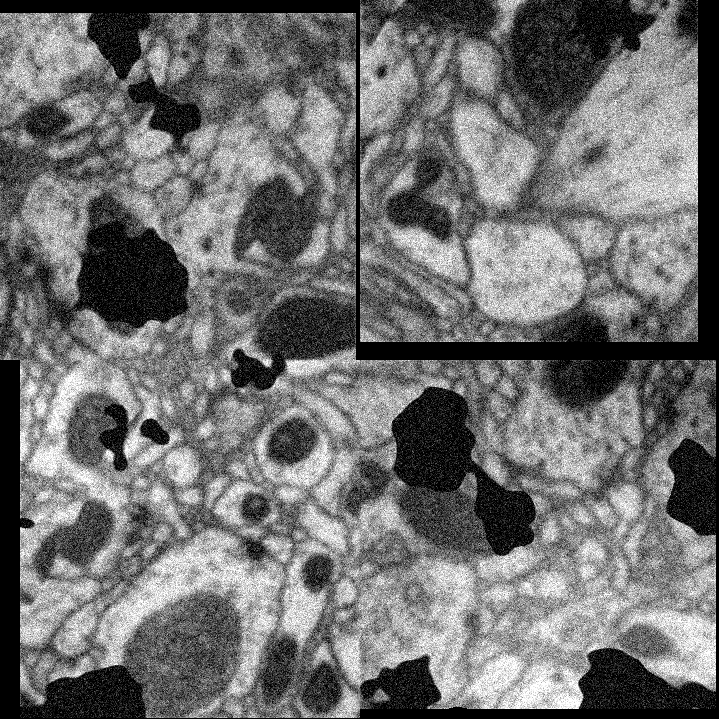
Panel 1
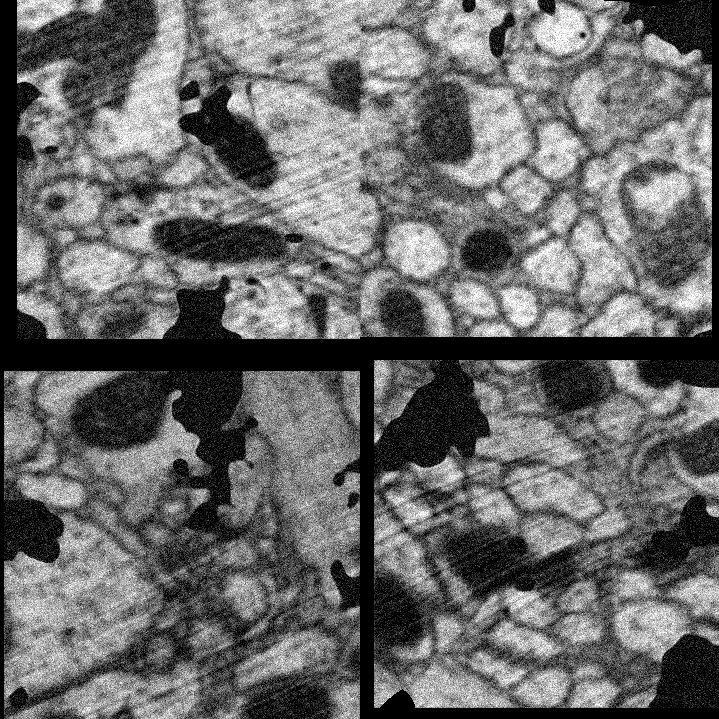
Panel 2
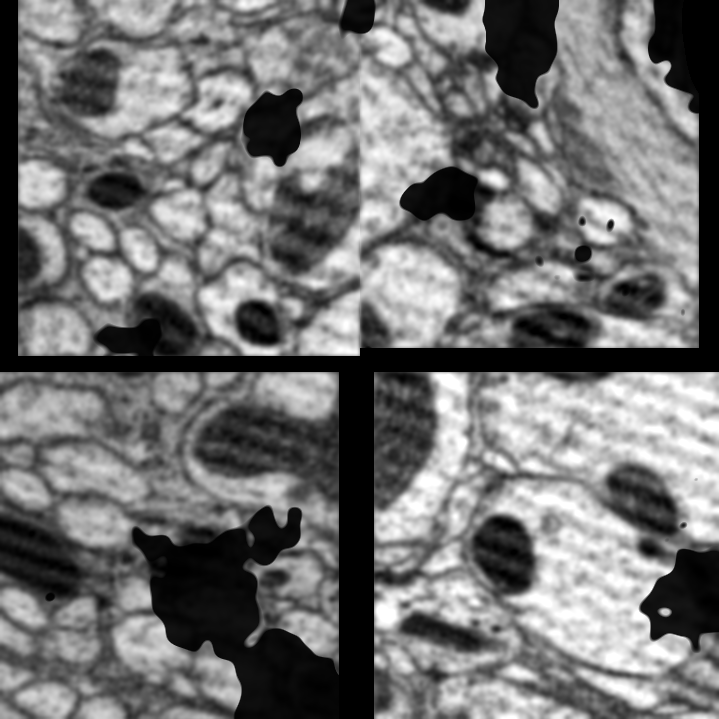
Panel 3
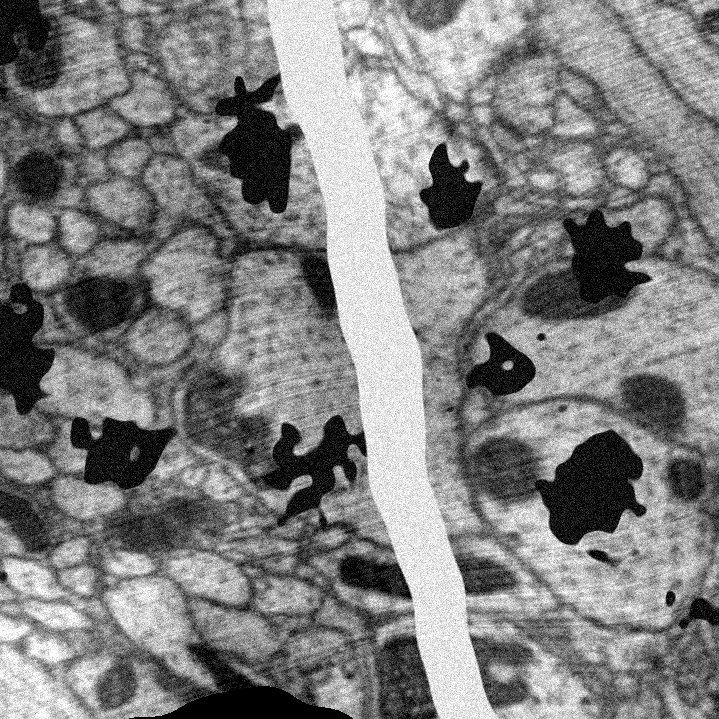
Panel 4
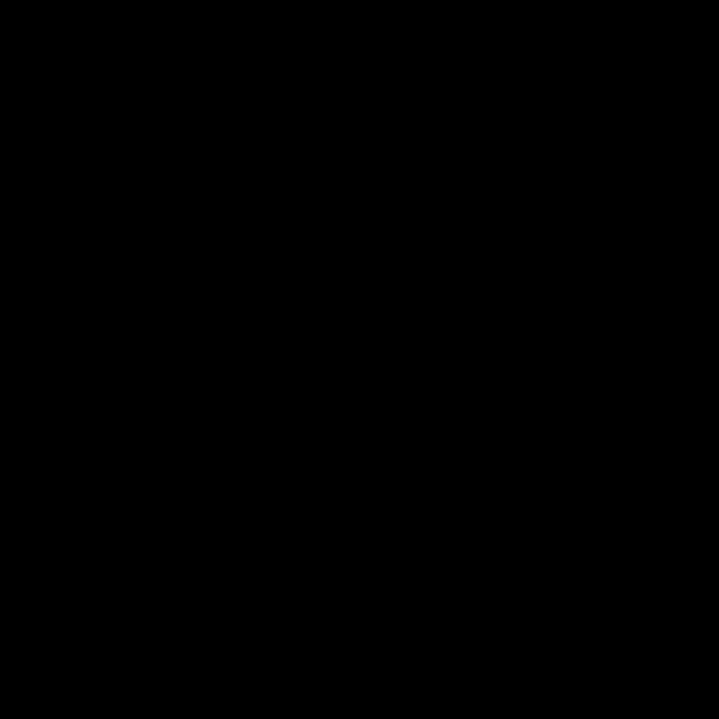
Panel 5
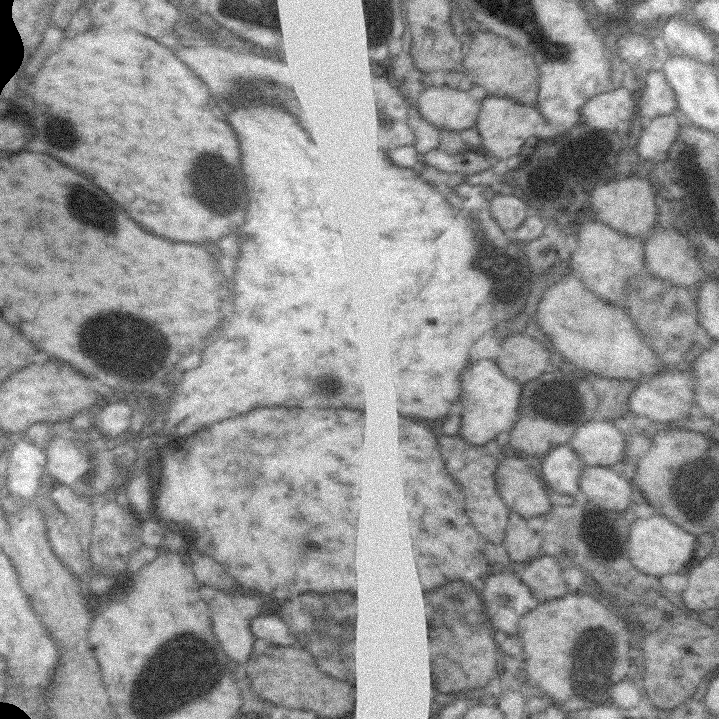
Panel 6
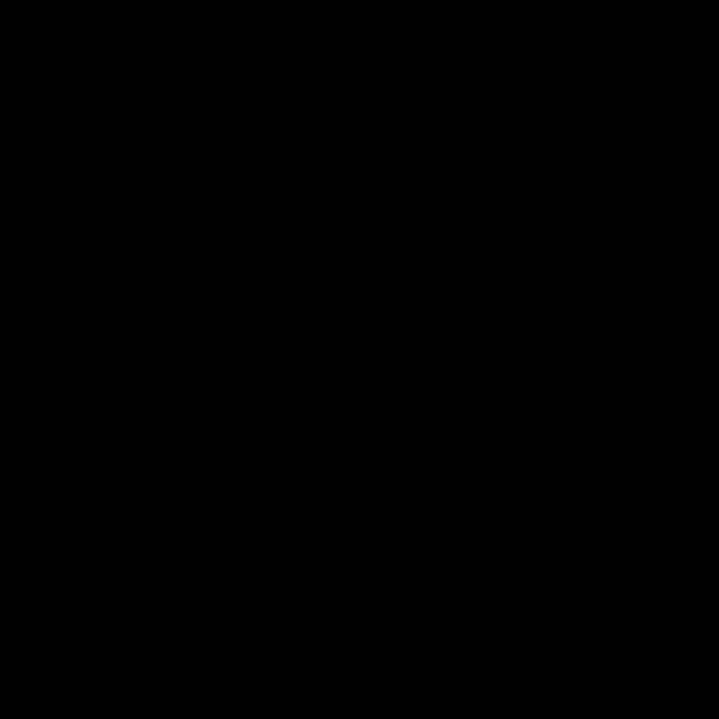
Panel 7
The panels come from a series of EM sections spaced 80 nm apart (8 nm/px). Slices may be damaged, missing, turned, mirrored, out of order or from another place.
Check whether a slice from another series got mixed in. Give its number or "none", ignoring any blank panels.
1

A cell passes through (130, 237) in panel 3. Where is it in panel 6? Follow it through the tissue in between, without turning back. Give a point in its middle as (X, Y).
(560, 466)

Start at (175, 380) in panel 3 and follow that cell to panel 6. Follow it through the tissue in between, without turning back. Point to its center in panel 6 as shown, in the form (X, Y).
(523, 359)

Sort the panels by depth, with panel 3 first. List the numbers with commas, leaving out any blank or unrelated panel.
3, 2, 4, 6

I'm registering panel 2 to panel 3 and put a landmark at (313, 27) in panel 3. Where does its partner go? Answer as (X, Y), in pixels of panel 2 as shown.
(625, 74)

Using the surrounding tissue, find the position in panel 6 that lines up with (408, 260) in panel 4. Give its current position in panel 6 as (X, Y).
(269, 400)

